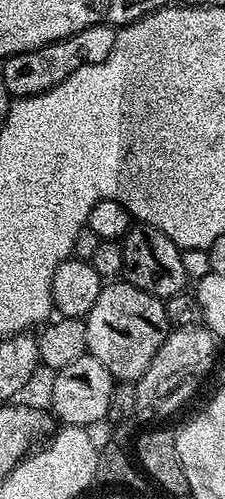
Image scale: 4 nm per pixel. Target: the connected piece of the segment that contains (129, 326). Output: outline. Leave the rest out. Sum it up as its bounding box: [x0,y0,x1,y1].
[83,280,167,383]

